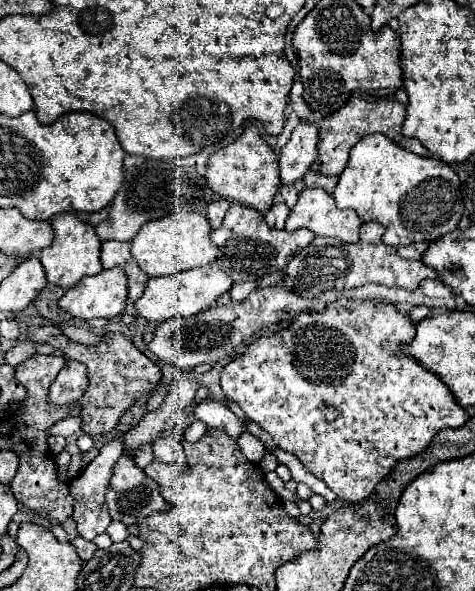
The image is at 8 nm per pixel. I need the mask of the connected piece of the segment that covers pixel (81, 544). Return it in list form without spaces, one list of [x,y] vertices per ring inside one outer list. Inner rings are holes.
[[[77,536],[77,538],[73,540],[73,546],[77,548],[77,554],[79,554],[79,558],[81,558],[83,562],[91,560],[93,554],[95,554],[95,550],[97,550],[97,546],[95,546],[93,542],[89,542],[89,540],[81,538],[81,536]]]

